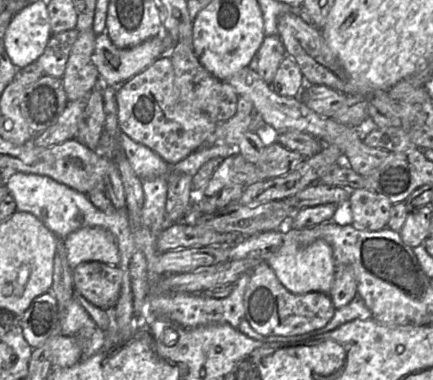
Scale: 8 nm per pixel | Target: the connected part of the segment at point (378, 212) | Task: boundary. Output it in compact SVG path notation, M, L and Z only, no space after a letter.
M355 189L350 192L354 227L365 231L387 228L392 203L386 197L367 189Z

